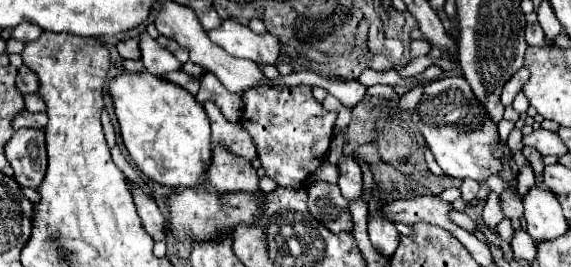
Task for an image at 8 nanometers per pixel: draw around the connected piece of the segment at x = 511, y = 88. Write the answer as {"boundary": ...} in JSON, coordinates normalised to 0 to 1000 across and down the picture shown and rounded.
{"boundary":[[[918,251],[904,281],[897,281],[897,296],[883,318],[883,341],[879,341],[879,363],[876,363],[876,378],[883,386],[883,401],[893,401],[897,393],[904,348],[914,333],[914,318],[925,303],[925,288],[928,288],[928,273]]]}

